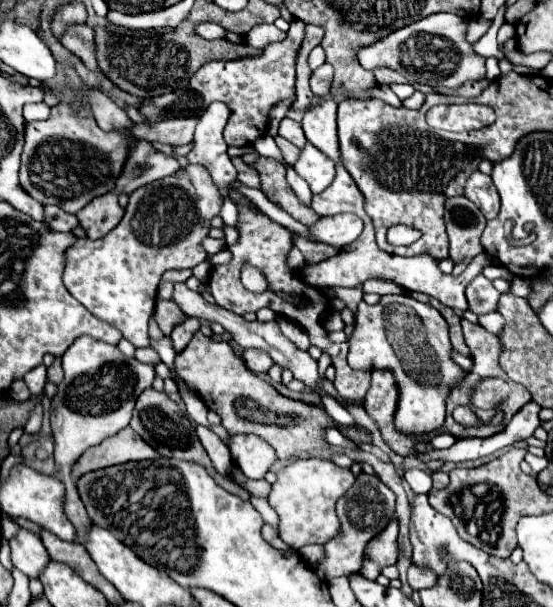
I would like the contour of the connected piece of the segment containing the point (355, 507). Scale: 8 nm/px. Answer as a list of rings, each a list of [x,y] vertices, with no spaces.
[[[361,473],[355,485],[337,501],[337,515],[341,519],[341,535],[335,535],[329,543],[325,543],[327,559],[315,565],[317,575],[321,575],[321,579],[325,581],[339,577],[339,575],[349,575],[349,571],[355,573],[361,569],[365,543],[373,539],[379,531],[383,531],[383,527],[395,515],[395,495],[377,477]]]

